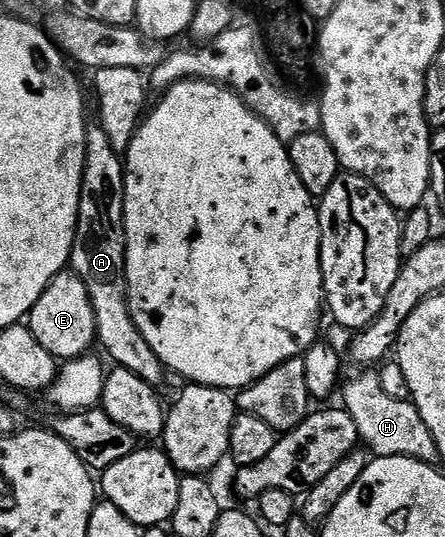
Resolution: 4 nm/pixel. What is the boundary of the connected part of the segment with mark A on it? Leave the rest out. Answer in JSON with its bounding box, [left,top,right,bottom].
[71,126,164,389]

